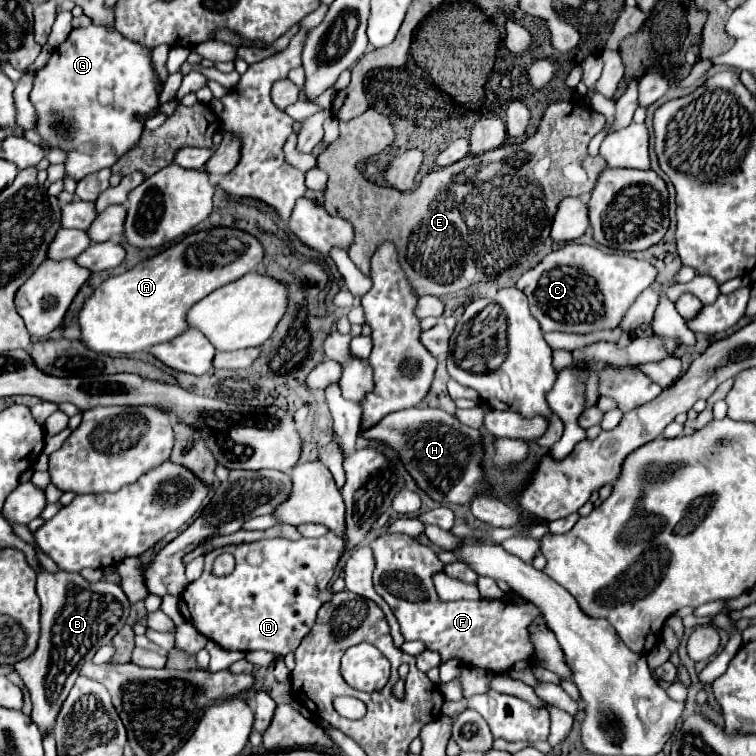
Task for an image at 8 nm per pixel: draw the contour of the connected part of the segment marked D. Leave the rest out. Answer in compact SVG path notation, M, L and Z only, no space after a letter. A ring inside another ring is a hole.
M328 532L320 538L300 538L298 542L284 540L284 538L272 538L272 540L260 540L252 544L230 544L218 550L212 550L206 554L206 566L198 580L186 586L182 594L182 614L188 624L192 624L200 634L204 634L208 640L214 640L226 650L266 650L276 654L290 654L298 648L300 640L310 632L316 612L322 606L318 594L328 588L338 560L344 554L344 542ZM222 552L230 552L236 558L236 568L228 576L216 576L212 574L212 562Z

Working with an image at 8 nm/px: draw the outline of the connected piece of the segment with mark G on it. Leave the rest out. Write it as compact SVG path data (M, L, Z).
M96 24L74 28L66 42L54 48L48 64L36 72L34 88L30 92L30 102L36 110L34 130L48 148L66 152L66 176L78 182L102 168L112 168L124 152L130 152L140 142L146 120L160 106L158 86L162 86L162 80L152 64L150 48L140 48L140 44L120 36L114 28L100 28Z

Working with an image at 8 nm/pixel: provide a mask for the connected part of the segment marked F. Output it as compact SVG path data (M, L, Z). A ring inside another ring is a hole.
M382 534L370 544L376 560L374 586L376 592L392 608L400 630L406 640L420 640L428 650L442 656L442 662L458 658L468 666L478 666L490 672L506 672L518 660L528 660L532 644L528 638L530 622L540 614L536 606L516 606L508 600L458 600L442 604L436 596L432 574L442 570L444 564L438 560L430 546L416 542L408 534Z

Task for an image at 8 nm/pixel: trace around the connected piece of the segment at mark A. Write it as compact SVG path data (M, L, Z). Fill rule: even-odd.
M214 226L188 234L160 254L136 264L124 274L104 280L84 302L78 322L82 342L110 356L130 356L154 344L168 342L188 330L188 310L228 282L252 272L264 258L262 242L246 230Z

